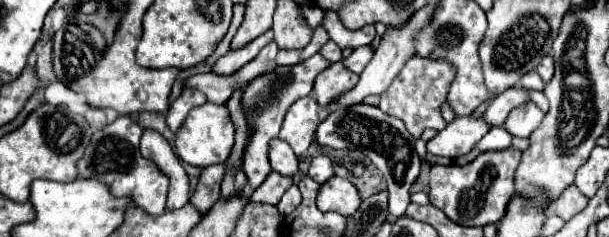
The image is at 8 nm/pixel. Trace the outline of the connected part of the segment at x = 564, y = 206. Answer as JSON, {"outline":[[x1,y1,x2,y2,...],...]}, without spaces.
{"outline":[[570,185,570,187,566,187,566,189,562,191,562,195,556,199,556,203,554,203,554,213,556,213,560,219,570,221,570,219,572,219,576,213,580,213,586,205,588,205,588,199,586,199,574,185]]}

